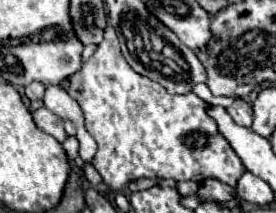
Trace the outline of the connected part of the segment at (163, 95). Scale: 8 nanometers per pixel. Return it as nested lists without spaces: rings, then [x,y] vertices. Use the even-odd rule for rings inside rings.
[[[107,27],[103,43],[69,79],[67,91],[83,109],[85,129],[97,141],[93,167],[113,191],[123,191],[123,185],[143,177],[177,181],[215,177],[235,187],[235,179],[245,171],[231,145],[219,135],[215,121],[205,113],[207,103],[195,93],[169,95],[159,83],[135,73],[119,51],[113,27]]]

